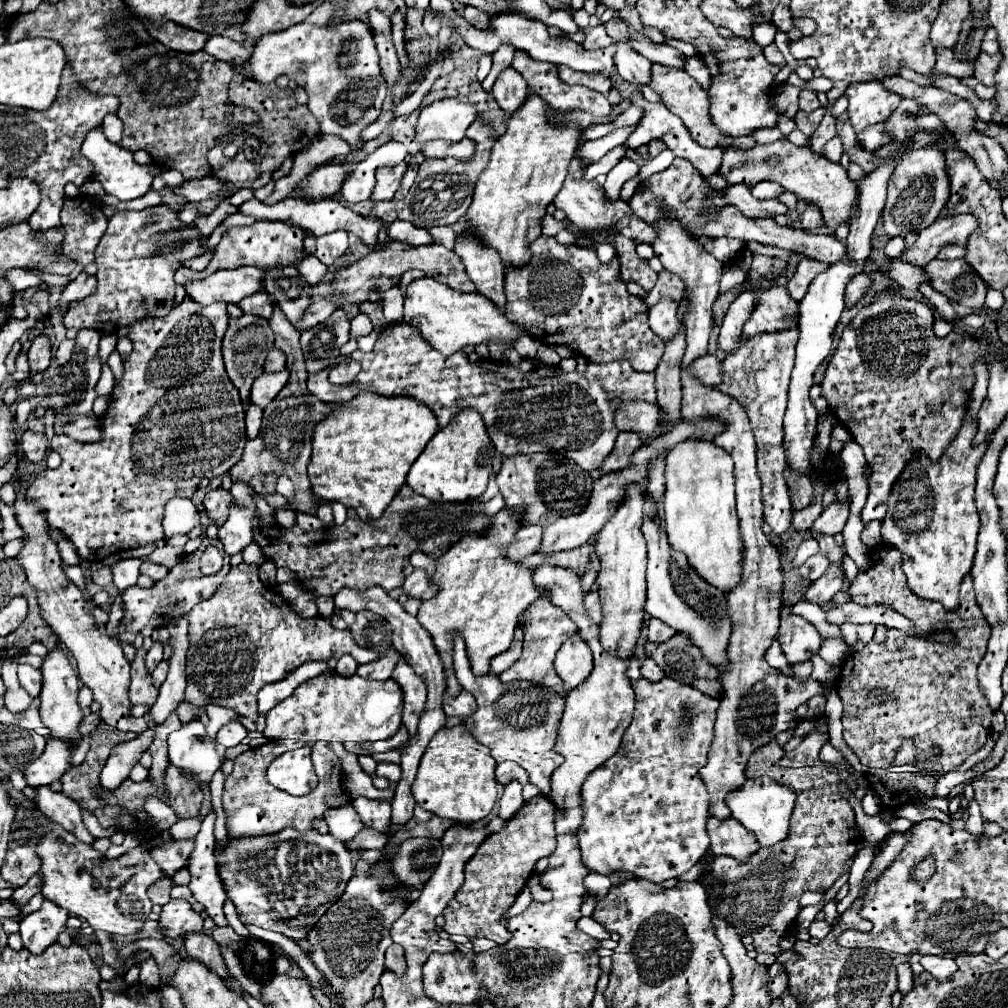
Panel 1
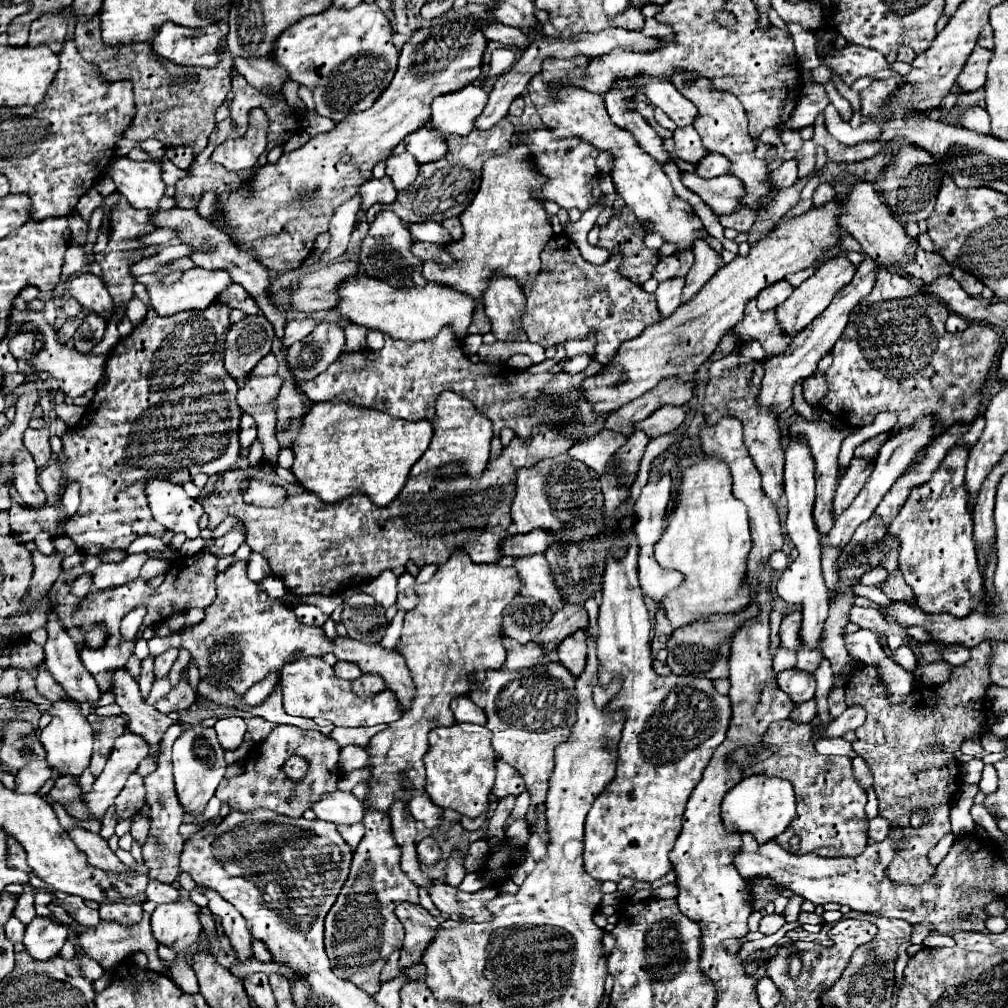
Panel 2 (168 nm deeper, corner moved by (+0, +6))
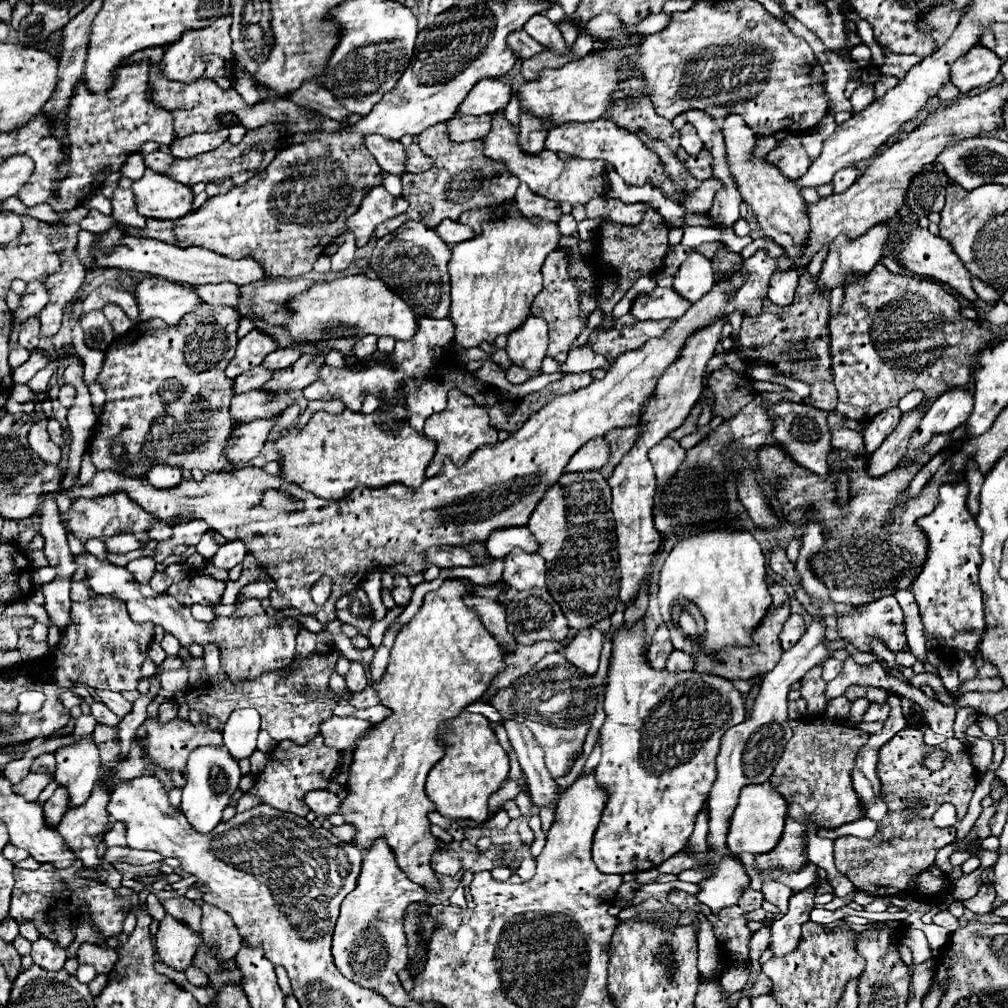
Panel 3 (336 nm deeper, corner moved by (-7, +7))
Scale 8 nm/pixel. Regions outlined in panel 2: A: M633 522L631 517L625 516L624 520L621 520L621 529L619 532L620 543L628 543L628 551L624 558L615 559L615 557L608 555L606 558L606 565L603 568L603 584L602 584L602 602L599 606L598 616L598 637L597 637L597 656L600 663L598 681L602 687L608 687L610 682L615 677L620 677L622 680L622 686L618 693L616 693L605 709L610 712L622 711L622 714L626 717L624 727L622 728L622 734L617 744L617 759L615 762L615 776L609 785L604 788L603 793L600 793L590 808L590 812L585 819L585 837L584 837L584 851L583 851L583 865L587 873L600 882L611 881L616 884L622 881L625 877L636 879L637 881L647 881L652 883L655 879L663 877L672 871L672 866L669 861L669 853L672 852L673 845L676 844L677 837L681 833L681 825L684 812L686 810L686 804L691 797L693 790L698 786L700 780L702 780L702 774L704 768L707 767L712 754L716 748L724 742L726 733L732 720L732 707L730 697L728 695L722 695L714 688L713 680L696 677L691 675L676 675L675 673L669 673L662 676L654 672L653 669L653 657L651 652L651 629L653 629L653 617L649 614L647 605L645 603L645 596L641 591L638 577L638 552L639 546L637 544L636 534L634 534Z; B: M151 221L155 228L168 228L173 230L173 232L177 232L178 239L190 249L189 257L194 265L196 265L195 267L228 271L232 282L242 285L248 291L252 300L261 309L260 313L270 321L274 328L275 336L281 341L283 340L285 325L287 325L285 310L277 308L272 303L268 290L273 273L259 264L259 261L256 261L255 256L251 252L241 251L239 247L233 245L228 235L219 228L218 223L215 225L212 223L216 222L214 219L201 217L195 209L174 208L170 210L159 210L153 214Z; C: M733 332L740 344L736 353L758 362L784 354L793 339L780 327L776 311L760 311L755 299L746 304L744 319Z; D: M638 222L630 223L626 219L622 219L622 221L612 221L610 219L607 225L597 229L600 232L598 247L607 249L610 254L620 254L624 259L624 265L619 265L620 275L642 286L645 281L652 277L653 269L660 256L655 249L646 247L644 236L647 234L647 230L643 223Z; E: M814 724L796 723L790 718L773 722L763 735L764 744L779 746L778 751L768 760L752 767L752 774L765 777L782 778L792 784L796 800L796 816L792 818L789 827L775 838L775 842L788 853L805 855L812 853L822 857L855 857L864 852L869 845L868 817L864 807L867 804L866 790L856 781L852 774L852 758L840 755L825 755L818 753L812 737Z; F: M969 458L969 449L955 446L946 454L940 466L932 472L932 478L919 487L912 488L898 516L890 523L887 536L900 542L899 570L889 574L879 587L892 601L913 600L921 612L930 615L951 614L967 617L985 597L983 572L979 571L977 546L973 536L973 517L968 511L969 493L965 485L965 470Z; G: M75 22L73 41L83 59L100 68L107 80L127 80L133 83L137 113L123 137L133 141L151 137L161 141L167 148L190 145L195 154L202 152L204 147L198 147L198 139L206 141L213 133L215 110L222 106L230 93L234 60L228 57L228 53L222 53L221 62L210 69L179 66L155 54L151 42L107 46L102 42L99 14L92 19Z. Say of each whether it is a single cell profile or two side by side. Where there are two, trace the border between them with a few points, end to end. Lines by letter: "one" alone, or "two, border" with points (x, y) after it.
A: one
B: one
C: two, border (740, 344), (755, 340), (767, 356)
D: one
E: one
F: two, border (899, 570), (904, 583), (911, 590), (914, 600)
G: one

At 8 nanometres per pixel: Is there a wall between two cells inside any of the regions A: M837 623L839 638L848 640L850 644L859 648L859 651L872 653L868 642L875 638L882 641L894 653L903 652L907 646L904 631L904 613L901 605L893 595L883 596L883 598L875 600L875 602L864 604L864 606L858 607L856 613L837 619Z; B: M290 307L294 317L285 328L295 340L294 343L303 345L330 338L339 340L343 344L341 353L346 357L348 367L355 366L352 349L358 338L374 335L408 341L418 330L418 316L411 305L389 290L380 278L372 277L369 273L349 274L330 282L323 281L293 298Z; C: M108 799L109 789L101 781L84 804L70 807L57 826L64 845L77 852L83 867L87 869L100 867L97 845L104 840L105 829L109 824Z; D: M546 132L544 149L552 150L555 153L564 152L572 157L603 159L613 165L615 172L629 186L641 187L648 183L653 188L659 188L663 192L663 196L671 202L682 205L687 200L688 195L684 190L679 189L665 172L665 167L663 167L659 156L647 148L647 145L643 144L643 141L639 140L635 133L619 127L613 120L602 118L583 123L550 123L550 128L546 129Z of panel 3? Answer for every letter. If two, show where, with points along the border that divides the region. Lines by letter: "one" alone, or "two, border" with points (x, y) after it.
A: one
B: one
C: one
D: one

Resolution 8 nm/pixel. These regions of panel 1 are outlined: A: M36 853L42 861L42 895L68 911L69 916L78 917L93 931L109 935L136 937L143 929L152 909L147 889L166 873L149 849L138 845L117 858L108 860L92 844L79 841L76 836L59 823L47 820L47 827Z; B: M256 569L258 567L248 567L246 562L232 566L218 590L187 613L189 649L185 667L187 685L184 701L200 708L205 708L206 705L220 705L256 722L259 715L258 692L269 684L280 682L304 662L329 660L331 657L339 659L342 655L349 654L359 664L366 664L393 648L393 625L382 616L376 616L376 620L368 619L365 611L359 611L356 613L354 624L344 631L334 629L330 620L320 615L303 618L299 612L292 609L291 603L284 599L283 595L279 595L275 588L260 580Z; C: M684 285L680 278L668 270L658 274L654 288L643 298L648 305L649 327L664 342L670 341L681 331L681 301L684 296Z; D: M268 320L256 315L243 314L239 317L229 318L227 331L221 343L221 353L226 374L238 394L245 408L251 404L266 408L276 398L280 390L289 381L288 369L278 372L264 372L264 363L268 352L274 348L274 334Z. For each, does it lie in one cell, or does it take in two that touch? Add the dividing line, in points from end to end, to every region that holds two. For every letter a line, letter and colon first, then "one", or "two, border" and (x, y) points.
A: one
B: two, border (349, 628), (351, 636), (360, 646), (381, 654)
C: two, border (680, 303), (672, 298), (665, 297), (649, 308)
D: two, border (265, 372), (251, 385), (249, 391), (251, 403)

